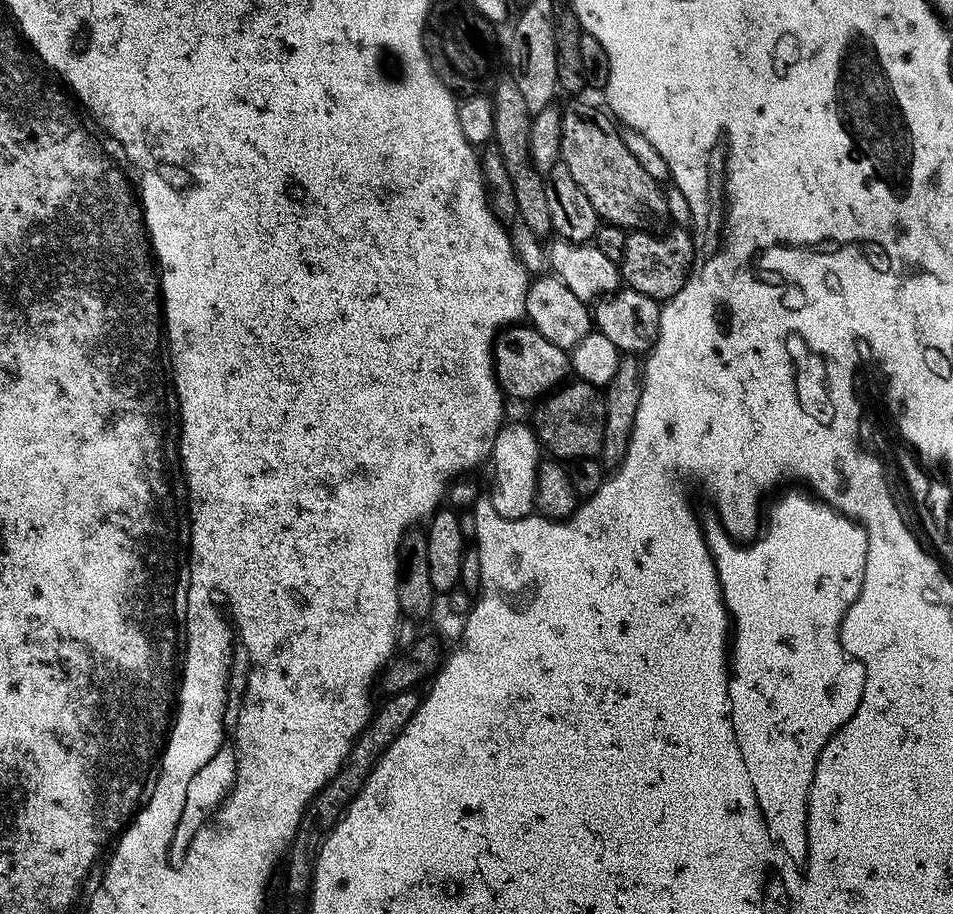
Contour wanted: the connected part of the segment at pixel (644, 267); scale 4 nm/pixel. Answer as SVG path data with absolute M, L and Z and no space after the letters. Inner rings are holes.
M672 228L665 236L656 236L660 234L655 231L629 231L626 238L626 254L619 264L619 272L627 287L661 302L678 294L678 290L682 290L682 286L688 281L697 259L697 245L694 243L693 233L689 232L684 228Z

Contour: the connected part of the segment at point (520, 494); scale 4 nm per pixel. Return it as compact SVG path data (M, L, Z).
M505 423L492 443L492 489L490 495L494 513L502 518L517 520L533 515L536 502L536 472L542 463L542 449L536 433L527 423Z

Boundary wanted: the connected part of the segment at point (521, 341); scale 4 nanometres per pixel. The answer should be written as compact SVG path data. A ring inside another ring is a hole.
M533 326L505 328L494 341L492 362L500 387L516 400L535 401L559 388L570 376L569 353L544 338Z

